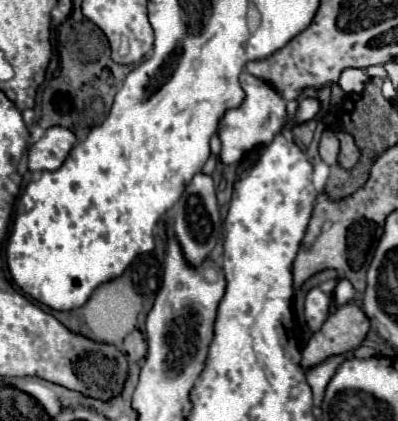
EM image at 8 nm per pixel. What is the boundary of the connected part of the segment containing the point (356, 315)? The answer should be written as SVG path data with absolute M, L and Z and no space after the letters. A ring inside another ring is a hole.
M346 303L338 307L322 325L318 333L310 337L310 341L302 349L302 369L310 369L328 357L342 355L354 351L366 339L370 329L368 317L354 303Z

